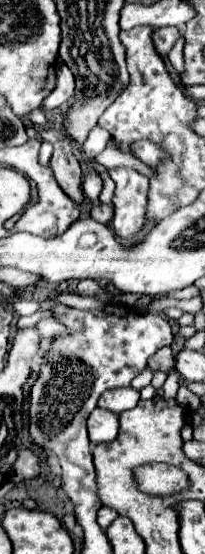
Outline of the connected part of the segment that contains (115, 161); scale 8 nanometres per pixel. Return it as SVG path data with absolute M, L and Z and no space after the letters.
M106 147L106 149L96 157L96 161L98 161L100 165L104 165L106 169L114 169L114 167L130 167L130 169L134 169L134 171L146 175L148 179L150 179L150 175L152 175L152 169L146 167L140 159L136 159L136 157L132 157L132 155L124 153L124 151L118 151L118 149Z

